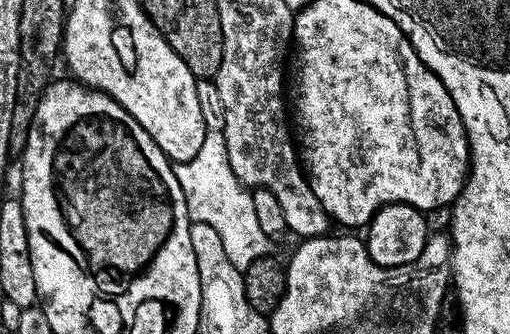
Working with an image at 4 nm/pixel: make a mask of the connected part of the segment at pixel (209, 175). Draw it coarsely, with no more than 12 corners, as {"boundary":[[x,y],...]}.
{"boundary":[[221,131],[175,163],[189,219],[243,272],[269,253]]}

